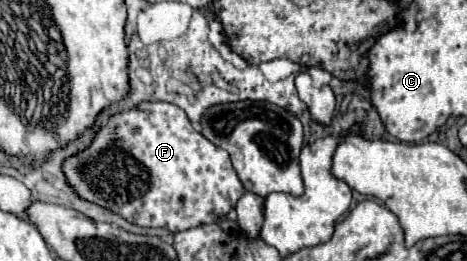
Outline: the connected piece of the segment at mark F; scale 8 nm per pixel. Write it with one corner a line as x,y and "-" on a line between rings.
141,102
131,110
113,114
85,150
65,158
63,174
79,198
107,208
131,224
167,228
171,232
219,222
245,192
231,166
229,154
199,134
191,126
187,114
169,102

